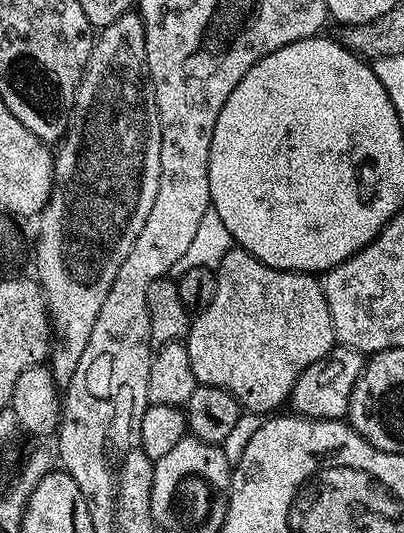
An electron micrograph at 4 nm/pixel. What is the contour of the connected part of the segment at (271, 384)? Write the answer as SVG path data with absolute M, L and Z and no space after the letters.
M234 248L232 250L229 250L227 252L227 256L223 256L223 260L220 262L219 265L215 267L215 273L217 276L217 283L215 284L215 300L211 300L211 304L208 306L208 308L206 308L203 311L200 311L200 313L198 313L196 317L192 319L191 325L189 327L189 337L187 339L187 345L189 348L189 355L191 356L191 364L193 371L195 372L195 376L197 377L197 381L198 383L200 383L200 385L218 386L219 388L223 388L227 392L231 392L232 394L234 394L237 397L238 402L241 403L242 407L244 407L244 409L248 411L248 413L250 410L250 412L253 414L266 413L265 415L268 415L270 412L273 412L273 411L268 412L268 410L273 410L276 408L276 406L281 405L284 407L286 403L288 403L289 393L293 391L293 385L295 384L295 380L299 380L299 376L301 375L301 373L305 371L305 369L309 367L311 364L315 364L315 360L319 360L323 356L327 356L327 352L329 350L332 350L335 345L335 339L333 337L333 321L331 320L331 312L327 308L327 300L325 299L325 297L323 296L323 292L321 291L321 283L320 281L318 281L316 277L314 277L312 273L298 272L295 270L277 270L274 268L274 266L268 266L266 262L261 262L260 260L257 259L256 256L247 253L246 250L242 250L240 248Z

